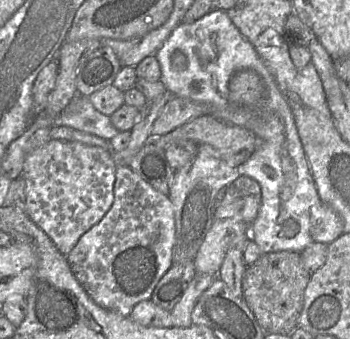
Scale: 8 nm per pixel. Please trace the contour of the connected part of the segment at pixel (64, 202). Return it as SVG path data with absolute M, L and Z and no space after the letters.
M51 138L26 157L21 172L25 181L25 213L49 236L64 256L111 208L115 170L111 149L77 141Z

